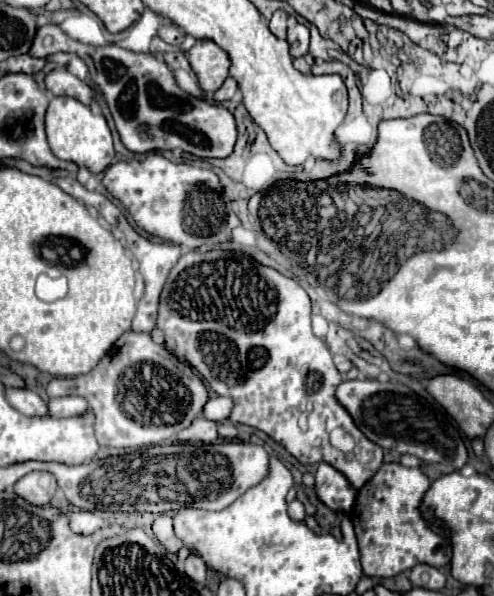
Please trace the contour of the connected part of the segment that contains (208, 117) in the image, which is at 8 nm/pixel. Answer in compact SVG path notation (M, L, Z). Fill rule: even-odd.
M48 23L38 29L30 55L32 57L48 57L58 51L72 51L80 59L90 63L90 77L104 93L104 99L108 101L112 119L116 123L116 129L120 133L120 139L124 147L132 153L150 153L150 151L170 151L170 149L182 149L190 155L210 159L210 157L228 157L234 151L236 139L238 139L238 127L234 115L214 103L206 103L204 99L196 99L182 91L176 85L176 79L168 65L150 53L132 53L128 49L122 49L118 45L104 45L94 47L80 43L72 37L68 37L58 25ZM140 123L148 123L154 131L152 141L144 141L136 127Z

